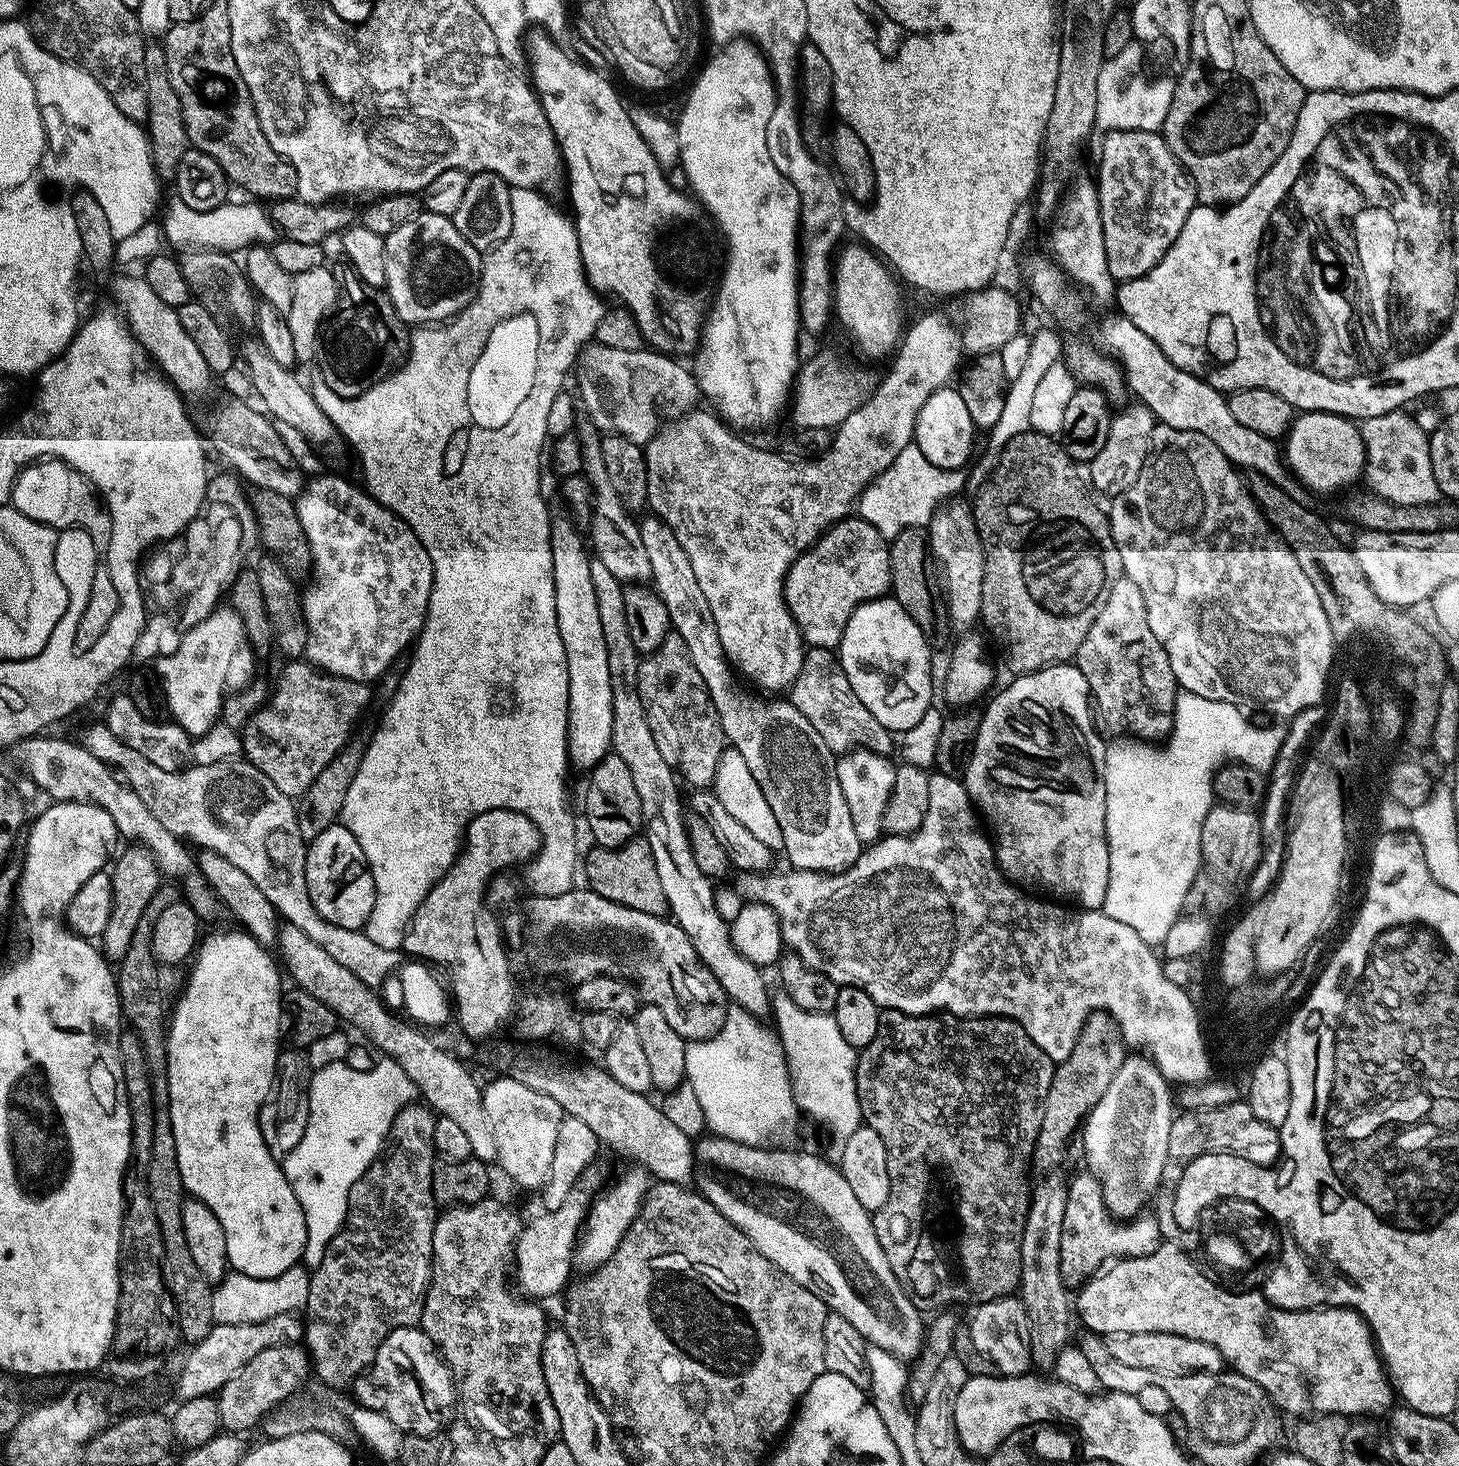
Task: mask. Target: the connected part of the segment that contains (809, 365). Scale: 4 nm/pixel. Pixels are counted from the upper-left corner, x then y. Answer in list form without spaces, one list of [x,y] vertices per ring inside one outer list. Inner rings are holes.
[[[824,348],[801,363],[793,389],[790,412],[792,408],[792,416],[799,429],[822,426],[832,430],[844,422],[858,406],[862,406],[862,402],[871,398],[877,383],[878,376],[874,373],[864,368],[852,368],[840,360],[834,349]]]

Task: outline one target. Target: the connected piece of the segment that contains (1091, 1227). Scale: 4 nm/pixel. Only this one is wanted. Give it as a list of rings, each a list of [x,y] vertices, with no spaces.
[[[1082,1170],[1066,1184],[1066,1214],[1062,1214],[1062,1246],[1060,1269],[1069,1289],[1079,1289],[1109,1262],[1142,1258],[1154,1254],[1162,1243],[1158,1222],[1152,1214],[1140,1214],[1133,1219],[1117,1219],[1103,1198],[1103,1188],[1096,1175]]]

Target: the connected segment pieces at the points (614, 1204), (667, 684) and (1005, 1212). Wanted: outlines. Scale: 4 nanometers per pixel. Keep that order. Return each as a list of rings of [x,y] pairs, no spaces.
[[[632,1166],[629,1172],[622,1173],[597,1200],[595,1197],[591,1201],[574,1253],[574,1264],[577,1269],[591,1270],[605,1264],[612,1257],[628,1227],[636,1221],[636,1215],[644,1205],[644,1197],[647,1196],[649,1187],[650,1177],[644,1168]]]
[[[669,634],[653,652],[639,661],[634,681],[660,747],[683,779],[685,776],[690,783],[696,784],[692,786],[704,790],[715,781],[718,758],[726,747],[726,737],[720,716],[712,704],[710,684],[704,681],[699,666],[689,641]]]
[[[893,1008],[883,1009],[880,1013],[880,1021],[878,1022],[878,1032],[874,1034],[874,1042],[870,1042],[870,1046],[859,1049],[858,1059],[856,1062],[856,1082],[858,1102],[861,1104],[861,1114],[863,1123],[867,1127],[874,1129],[878,1134],[878,1138],[882,1138],[882,1146],[886,1146],[886,1154],[888,1155],[888,1173],[890,1174],[890,1182],[888,1183],[888,1197],[883,1206],[872,1216],[873,1228],[876,1231],[878,1242],[881,1243],[882,1250],[885,1251],[886,1261],[889,1263],[890,1269],[900,1279],[900,1283],[910,1289],[911,1295],[917,1301],[925,1300],[928,1304],[933,1304],[936,1310],[940,1310],[943,1304],[968,1304],[971,1300],[975,1302],[983,1302],[986,1300],[1000,1300],[1004,1296],[1011,1296],[1019,1289],[1020,1286],[1020,1239],[1024,1233],[1024,1220],[1028,1216],[1028,1205],[1030,1203],[1030,1187],[1028,1188],[1028,1164],[1033,1163],[1032,1151],[1036,1148],[1036,1139],[1038,1138],[1038,1130],[1042,1126],[1042,1114],[1044,1113],[1044,1099],[1050,1090],[1050,1082],[1052,1075],[1056,1072],[1056,1064],[1041,1048],[1030,1038],[1030,1034],[1026,1034],[1026,1030],[1017,1020],[1009,1020],[1007,1016],[969,1016],[961,1018],[951,1014],[925,1014],[922,1016],[905,1016],[898,1010]]]

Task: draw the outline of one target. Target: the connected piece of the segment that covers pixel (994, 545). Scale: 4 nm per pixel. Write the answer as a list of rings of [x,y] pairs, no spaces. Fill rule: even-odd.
[[[1029,430],[1018,434],[1018,438],[1011,440],[1006,446],[1006,450],[1002,450],[1002,458],[993,470],[992,477],[978,489],[977,496],[980,497],[974,500],[976,525],[980,531],[980,539],[984,541],[984,577],[982,578],[982,606],[980,607],[982,624],[992,631],[993,638],[1004,647],[1004,656],[1008,659],[1008,668],[1012,674],[1036,672],[1037,669],[1046,668],[1050,664],[1063,664],[1071,661],[1082,646],[1090,626],[1094,626],[1094,618],[1098,618],[1102,606],[1106,606],[1106,598],[1110,598],[1110,590],[1114,586],[1114,582],[1121,579],[1122,576],[1120,551],[1112,536],[1112,521],[1106,515],[1105,509],[1103,512],[1088,497],[1088,492],[1084,489],[1076,468],[1078,468],[1077,461],[1068,457],[1068,452],[1059,439]]]

